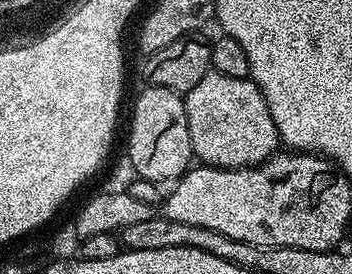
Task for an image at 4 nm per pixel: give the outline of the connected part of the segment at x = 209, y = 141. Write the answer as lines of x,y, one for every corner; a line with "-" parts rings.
208,73
196,88
185,91
188,136
194,158
207,166
245,168
272,157
279,149
278,129
260,88
250,78

